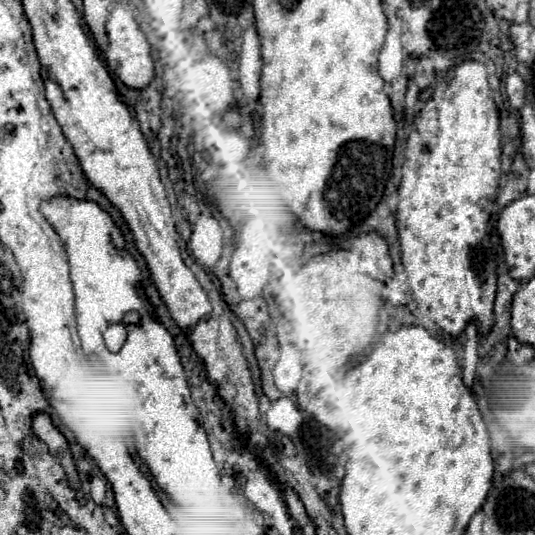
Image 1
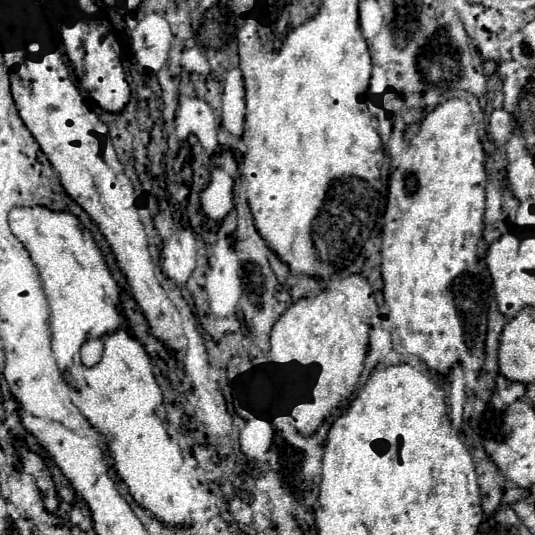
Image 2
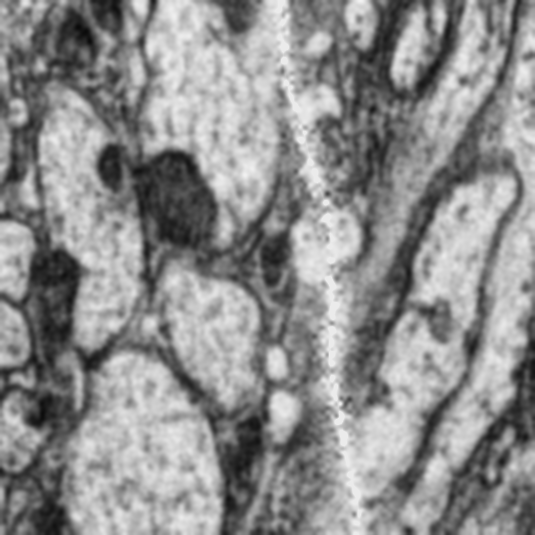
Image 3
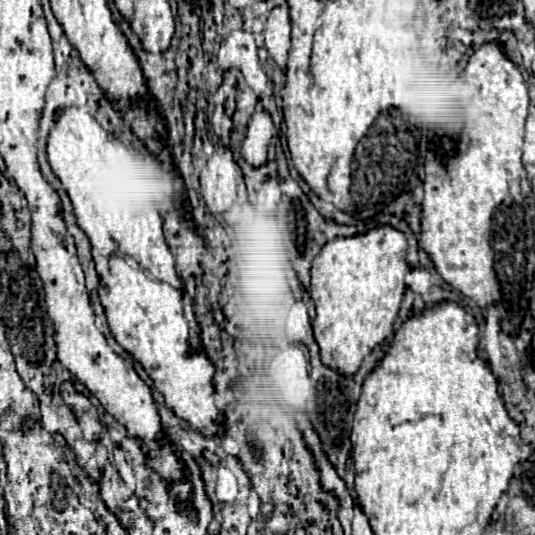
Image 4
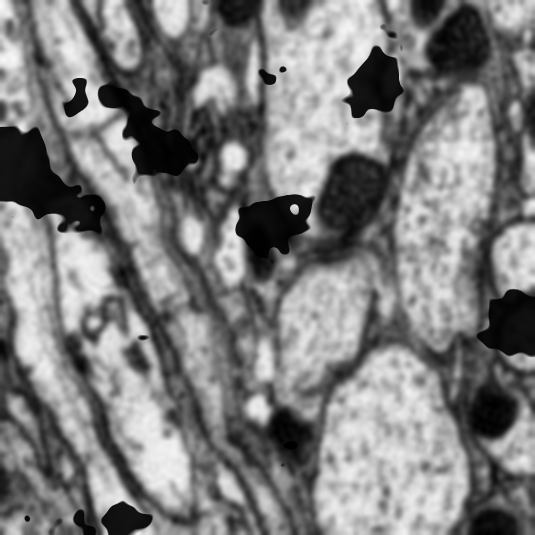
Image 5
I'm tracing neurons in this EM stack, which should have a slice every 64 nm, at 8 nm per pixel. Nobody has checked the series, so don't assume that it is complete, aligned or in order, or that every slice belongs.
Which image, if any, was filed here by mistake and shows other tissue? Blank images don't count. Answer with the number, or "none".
none

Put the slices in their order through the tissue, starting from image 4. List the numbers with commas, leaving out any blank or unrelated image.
4, 3, 2, 1, 5

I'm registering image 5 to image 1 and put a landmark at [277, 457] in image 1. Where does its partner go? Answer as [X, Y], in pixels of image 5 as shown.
[249, 451]

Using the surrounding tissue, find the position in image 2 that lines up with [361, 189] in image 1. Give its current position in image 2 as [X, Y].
[346, 224]

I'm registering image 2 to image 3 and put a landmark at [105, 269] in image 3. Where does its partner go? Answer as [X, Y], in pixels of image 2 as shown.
[423, 288]

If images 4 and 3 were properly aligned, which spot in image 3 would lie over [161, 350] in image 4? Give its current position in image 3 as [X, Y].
[414, 397]

